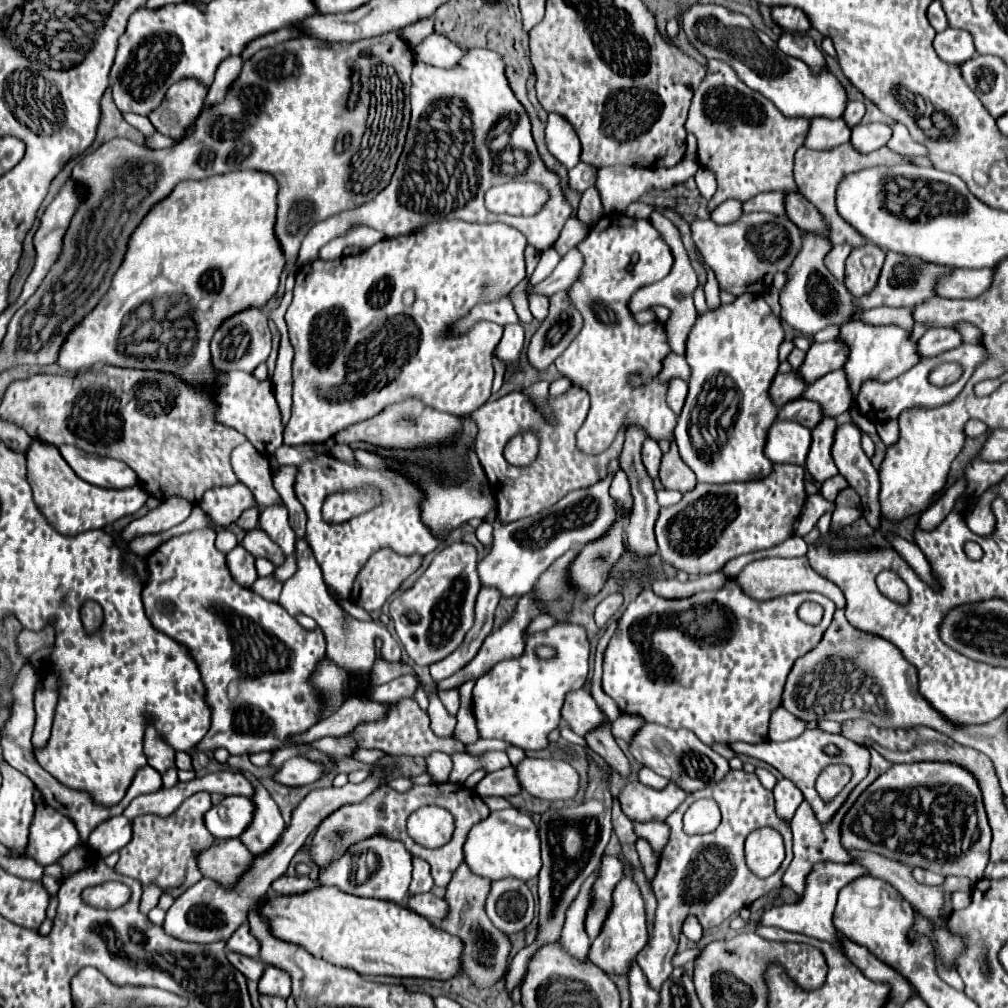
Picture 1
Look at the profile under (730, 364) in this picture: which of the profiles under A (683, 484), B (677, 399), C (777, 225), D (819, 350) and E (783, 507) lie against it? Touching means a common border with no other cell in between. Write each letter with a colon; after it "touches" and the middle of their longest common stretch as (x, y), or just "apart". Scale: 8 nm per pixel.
A: touches (685, 462)
B: touches (685, 398)
C: touches (749, 292)
D: apart
E: touches (740, 481)

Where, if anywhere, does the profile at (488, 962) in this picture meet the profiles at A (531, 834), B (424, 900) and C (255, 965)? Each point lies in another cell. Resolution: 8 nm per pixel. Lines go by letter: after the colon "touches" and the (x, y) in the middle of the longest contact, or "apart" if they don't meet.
A: touches (475, 872)
B: touches (448, 911)
C: apart

